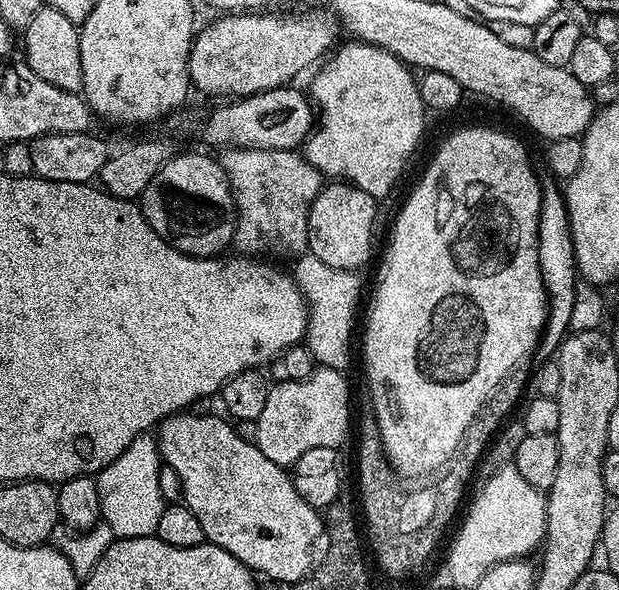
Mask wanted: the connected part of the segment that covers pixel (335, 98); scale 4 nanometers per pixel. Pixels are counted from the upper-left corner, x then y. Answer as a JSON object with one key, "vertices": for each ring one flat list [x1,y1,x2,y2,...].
{"vertices":[[357,40,347,43,347,46,339,45,321,63,322,71,315,76,314,83,308,89,309,97,316,107,316,125,304,143,304,156,327,179,359,186,364,192,368,192,368,196,382,200,397,184,406,161,413,156,414,149,422,138,428,111,420,100,418,84,411,67,379,46]]}

